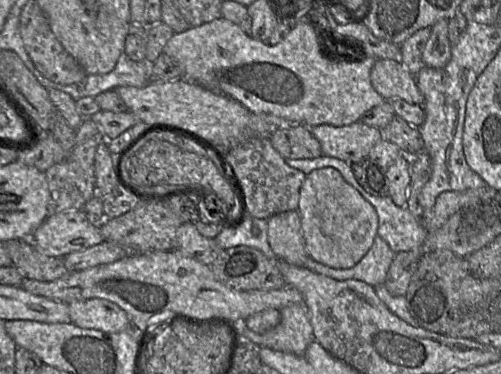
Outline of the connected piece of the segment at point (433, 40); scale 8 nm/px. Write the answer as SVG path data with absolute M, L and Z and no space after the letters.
M440 19L431 27L431 34L422 51L424 66L442 68L450 59L451 43L448 37L449 19Z

